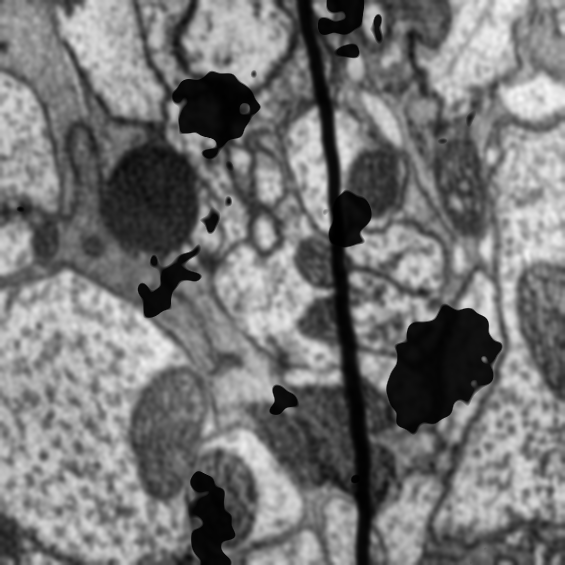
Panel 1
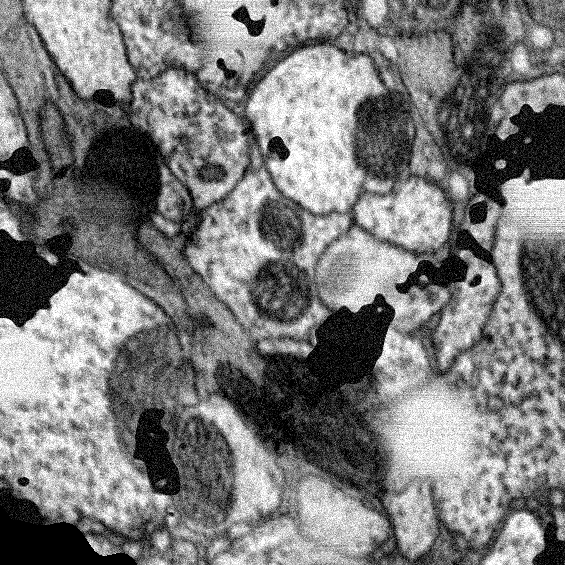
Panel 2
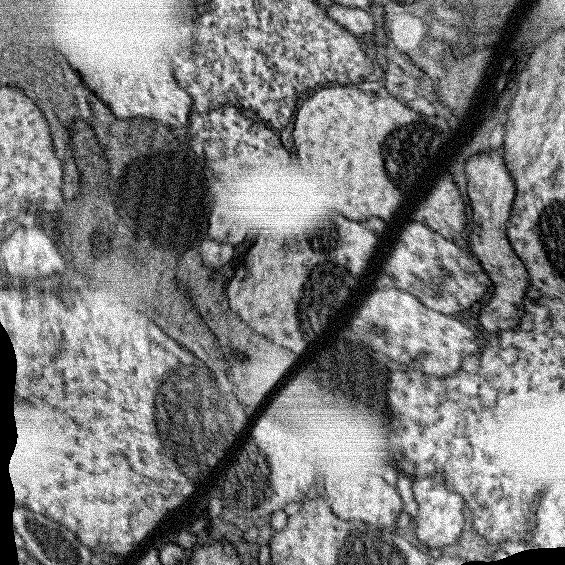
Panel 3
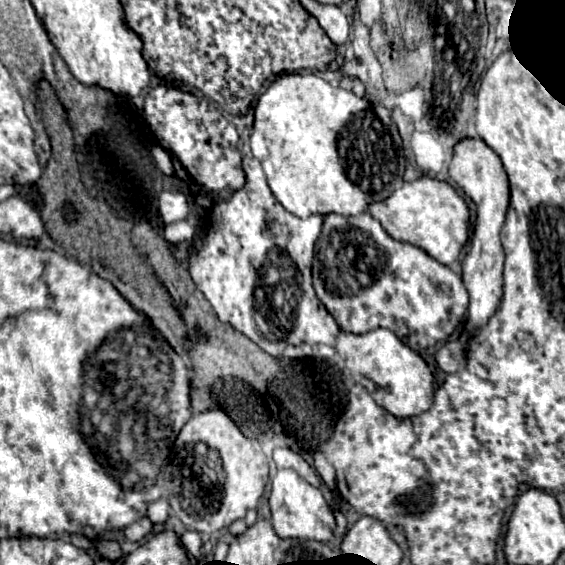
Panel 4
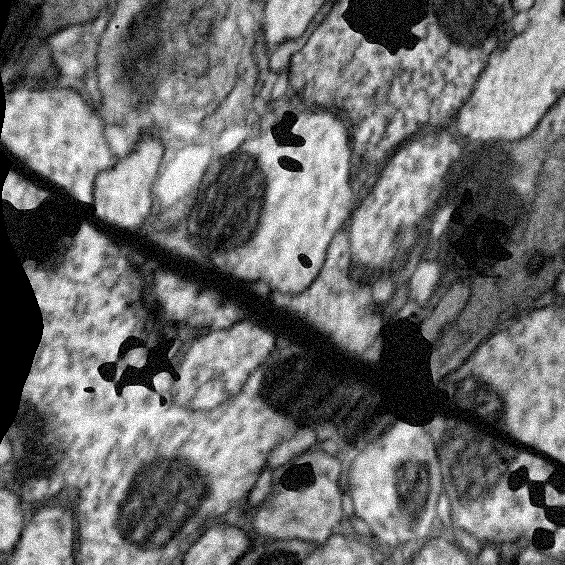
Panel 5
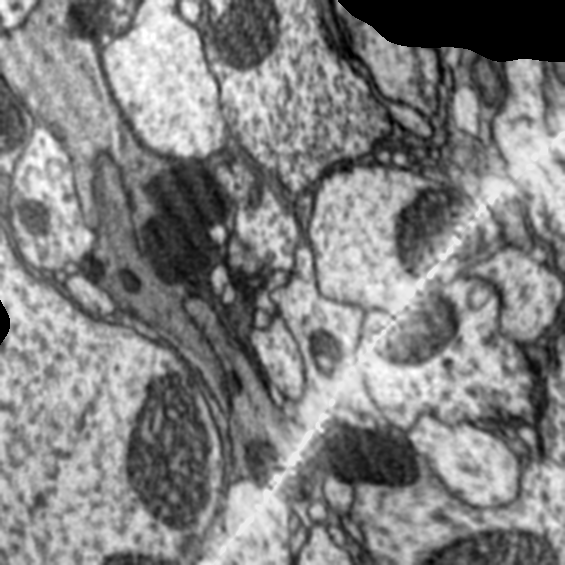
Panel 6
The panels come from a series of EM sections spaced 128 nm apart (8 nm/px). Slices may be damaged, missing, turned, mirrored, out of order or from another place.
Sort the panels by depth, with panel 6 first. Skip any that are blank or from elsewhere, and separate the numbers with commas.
6, 5, 4, 3, 2, 1

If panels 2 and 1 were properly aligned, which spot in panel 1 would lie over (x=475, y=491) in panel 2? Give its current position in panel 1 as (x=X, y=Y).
(x=462, y=527)

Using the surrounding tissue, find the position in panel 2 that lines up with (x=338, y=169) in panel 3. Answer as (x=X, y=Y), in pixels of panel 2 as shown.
(x=303, y=154)

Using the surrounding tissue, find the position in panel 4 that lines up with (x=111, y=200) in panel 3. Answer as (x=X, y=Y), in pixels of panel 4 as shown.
(x=76, y=172)

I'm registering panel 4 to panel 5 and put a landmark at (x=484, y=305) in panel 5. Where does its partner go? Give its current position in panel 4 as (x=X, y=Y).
(x=115, y=250)

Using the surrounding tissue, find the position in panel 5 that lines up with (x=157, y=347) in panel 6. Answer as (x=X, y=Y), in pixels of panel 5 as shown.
(x=498, y=340)

